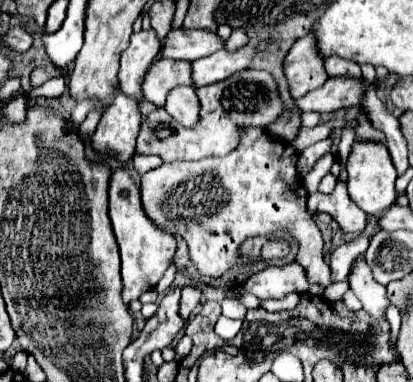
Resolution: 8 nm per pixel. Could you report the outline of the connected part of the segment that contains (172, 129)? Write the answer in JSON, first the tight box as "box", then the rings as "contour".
{"box":[137,70,283,162],"contour":[[[241,70],[221,82],[197,88],[201,100],[201,120],[197,128],[181,128],[163,108],[153,110],[143,118],[137,138],[139,154],[159,154],[165,162],[201,160],[205,156],[225,156],[241,142],[241,132],[247,128],[263,128],[283,116],[283,100],[277,82],[265,70]]]}

